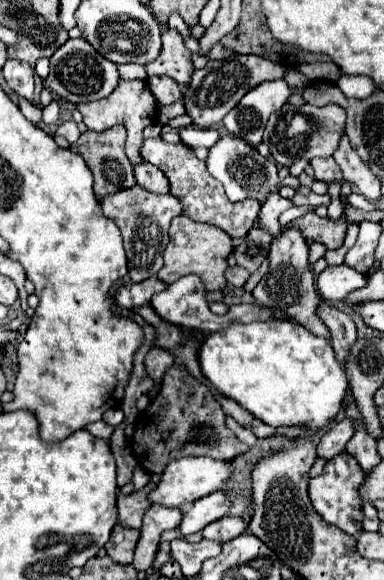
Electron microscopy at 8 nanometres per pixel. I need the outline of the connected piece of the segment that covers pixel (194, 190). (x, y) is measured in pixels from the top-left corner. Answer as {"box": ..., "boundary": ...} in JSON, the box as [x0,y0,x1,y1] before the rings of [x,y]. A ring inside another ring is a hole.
{"box":[140,137,260,239],"boundary":[[[154,137],[154,139],[144,139],[140,155],[146,163],[156,165],[168,177],[170,195],[174,195],[178,201],[182,201],[182,215],[186,215],[198,223],[214,225],[214,227],[222,229],[224,233],[228,233],[232,239],[242,239],[250,231],[250,227],[258,215],[260,203],[256,199],[244,199],[238,203],[228,201],[224,187],[208,173],[206,163],[196,157],[194,149],[190,149],[184,143],[170,145],[170,143],[164,143],[160,137]]]}

